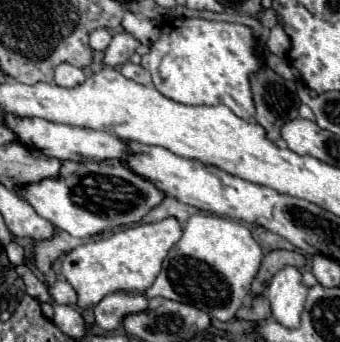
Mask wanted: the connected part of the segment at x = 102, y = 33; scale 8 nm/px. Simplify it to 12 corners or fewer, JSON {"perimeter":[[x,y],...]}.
{"perimeter":[[106,28],[90,34],[92,50],[106,50],[112,36]]}

